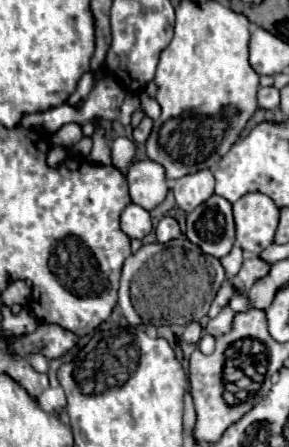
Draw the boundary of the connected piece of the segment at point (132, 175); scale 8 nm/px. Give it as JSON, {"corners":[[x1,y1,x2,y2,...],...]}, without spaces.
{"corners":[[150,159,134,161,126,177,130,183,132,203,152,211,164,201,168,193,168,179,166,179,166,171,162,165]]}

